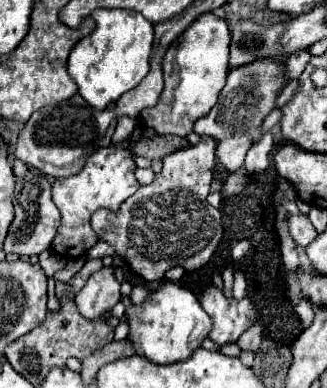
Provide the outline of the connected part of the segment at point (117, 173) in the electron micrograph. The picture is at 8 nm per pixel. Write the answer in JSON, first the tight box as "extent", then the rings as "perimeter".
{"extent":[51,145,139,257],"perimeter":[[[117,145],[97,149],[77,175],[55,179],[53,183],[53,203],[61,211],[61,225],[57,229],[51,249],[63,257],[85,255],[99,241],[99,237],[91,229],[91,215],[101,207],[119,209],[119,205],[137,189],[139,183],[135,179],[135,161],[129,149]]]}

